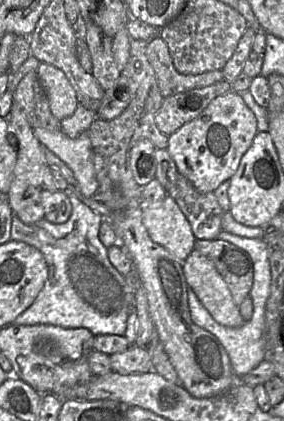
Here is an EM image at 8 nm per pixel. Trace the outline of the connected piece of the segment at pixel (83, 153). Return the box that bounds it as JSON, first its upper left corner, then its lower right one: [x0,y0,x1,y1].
[34,128,98,197]

